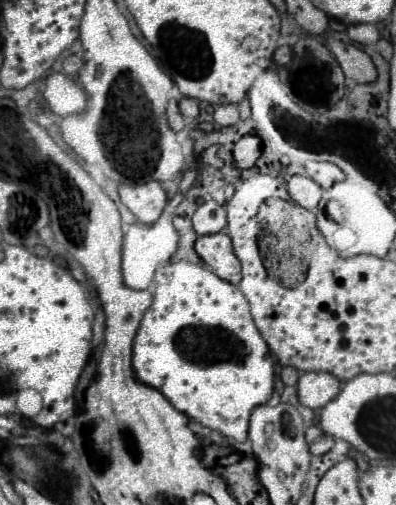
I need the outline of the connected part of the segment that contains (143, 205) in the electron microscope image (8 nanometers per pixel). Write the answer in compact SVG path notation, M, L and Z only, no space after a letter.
M149 180L145 184L137 184L137 186L121 184L119 196L121 196L121 202L143 224L153 224L161 216L165 204L167 204L167 192L163 190L163 186L157 180Z

